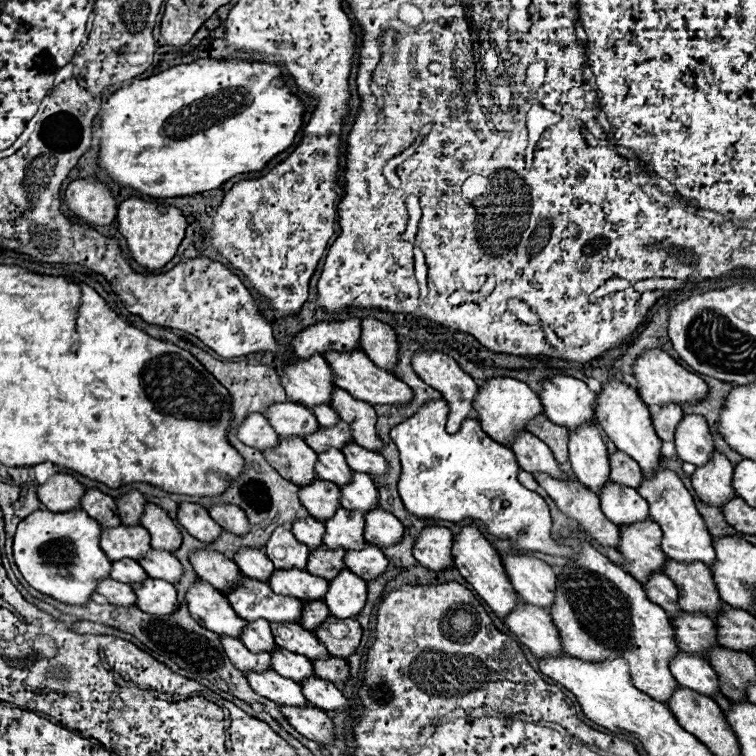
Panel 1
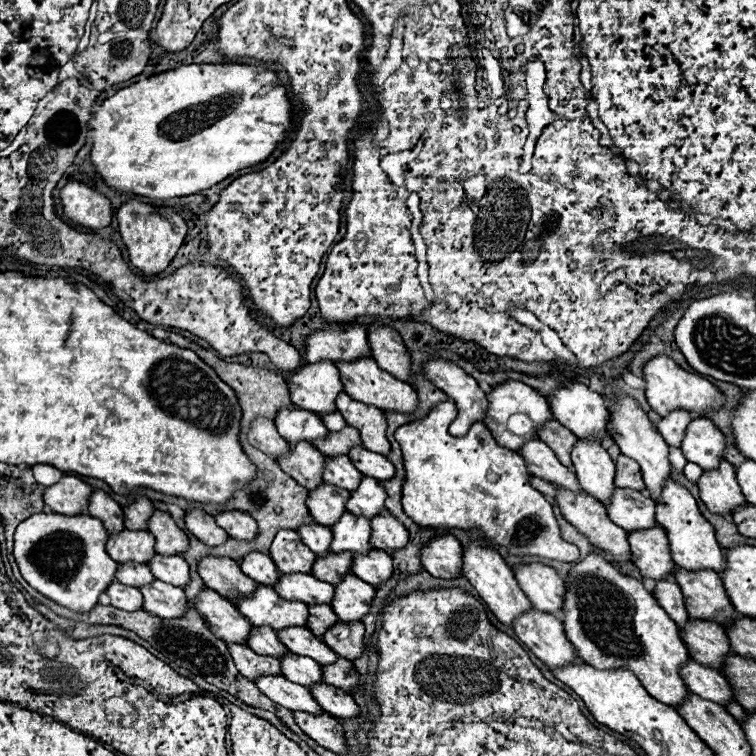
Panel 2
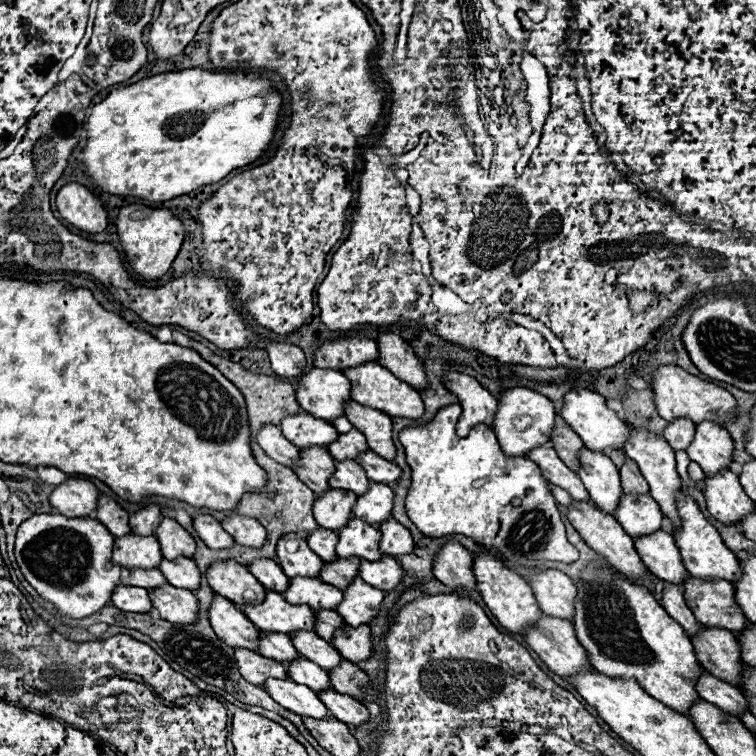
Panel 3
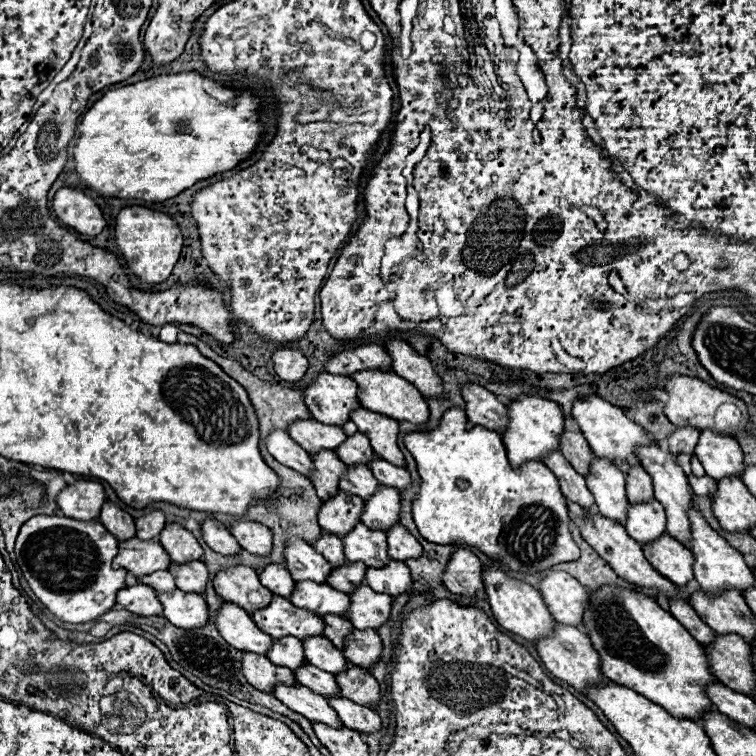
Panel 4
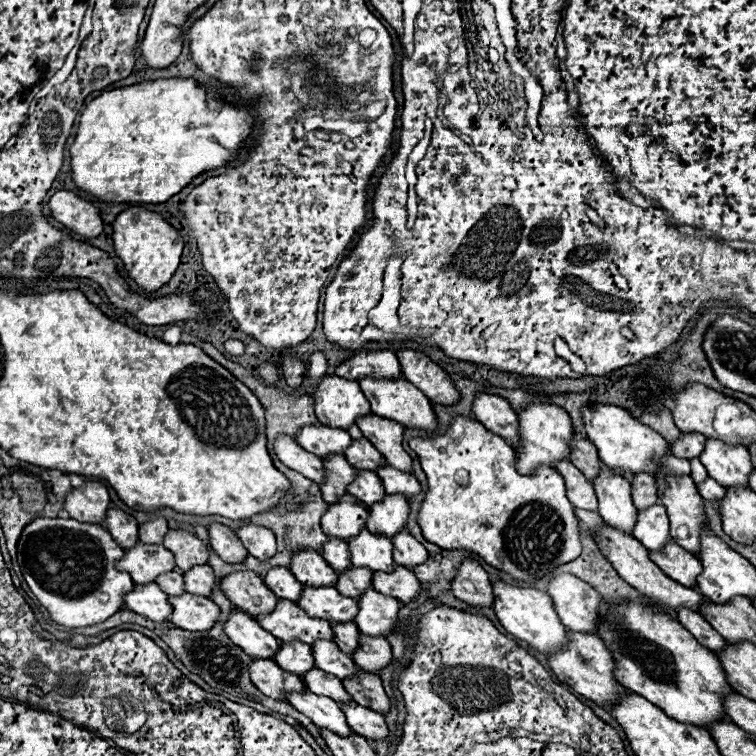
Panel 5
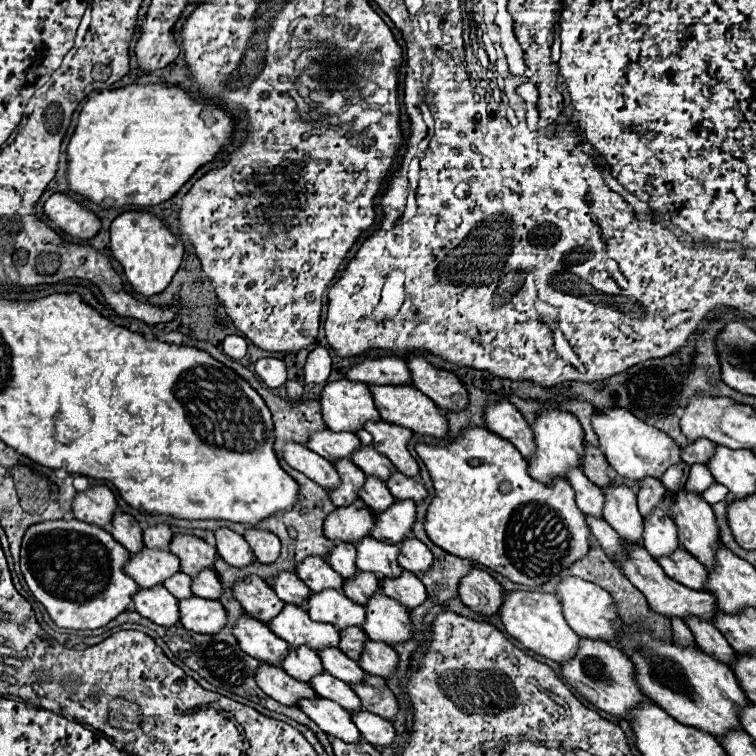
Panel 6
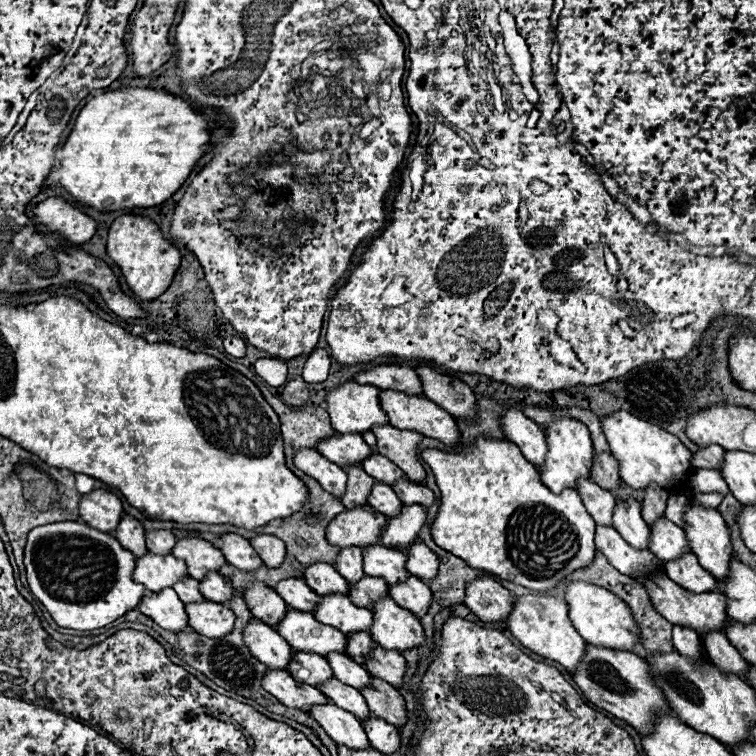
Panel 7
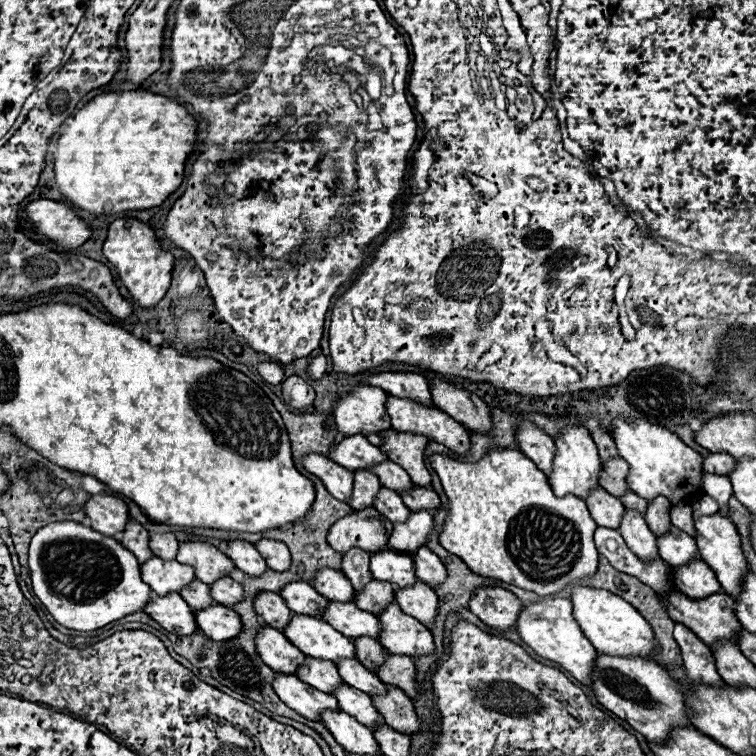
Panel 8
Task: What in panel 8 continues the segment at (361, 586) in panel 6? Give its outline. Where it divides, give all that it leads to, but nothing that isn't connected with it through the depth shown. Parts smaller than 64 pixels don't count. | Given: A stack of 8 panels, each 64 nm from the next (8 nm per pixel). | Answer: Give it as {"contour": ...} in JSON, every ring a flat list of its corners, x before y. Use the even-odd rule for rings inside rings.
{"contour":[[374,578,354,594,354,604,370,614,380,614,390,602,394,602,394,588]]}

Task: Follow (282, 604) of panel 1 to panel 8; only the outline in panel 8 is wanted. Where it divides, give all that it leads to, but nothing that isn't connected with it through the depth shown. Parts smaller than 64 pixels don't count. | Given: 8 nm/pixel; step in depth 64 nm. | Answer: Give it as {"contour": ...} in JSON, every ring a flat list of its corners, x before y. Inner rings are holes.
{"contour":[[294,614,282,632,306,656,332,662,336,658,354,658,354,642,320,618]]}

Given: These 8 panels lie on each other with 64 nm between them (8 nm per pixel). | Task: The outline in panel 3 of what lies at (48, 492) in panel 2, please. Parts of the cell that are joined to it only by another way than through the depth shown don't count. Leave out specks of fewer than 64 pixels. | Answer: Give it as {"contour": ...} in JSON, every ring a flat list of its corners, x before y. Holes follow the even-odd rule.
{"contour":[[68,478,58,484,50,494,50,506,68,518,90,516,96,508,98,490,92,482,80,478]]}

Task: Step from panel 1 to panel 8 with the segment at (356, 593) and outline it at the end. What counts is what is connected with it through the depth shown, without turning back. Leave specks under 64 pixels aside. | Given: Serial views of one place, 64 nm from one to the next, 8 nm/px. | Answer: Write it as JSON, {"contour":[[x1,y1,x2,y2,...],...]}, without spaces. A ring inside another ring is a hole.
{"contour":[[392,602,380,614,380,636,378,642,390,654,402,656,422,656,434,652,434,640,430,630,420,624,416,618,402,612,402,608]]}

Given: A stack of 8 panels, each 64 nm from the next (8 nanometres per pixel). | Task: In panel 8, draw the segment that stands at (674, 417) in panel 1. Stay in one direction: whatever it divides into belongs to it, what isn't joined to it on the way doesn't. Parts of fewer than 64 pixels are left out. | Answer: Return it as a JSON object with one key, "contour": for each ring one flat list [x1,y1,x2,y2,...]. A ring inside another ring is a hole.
{"contour":[[710,452,708,456,702,458,702,466,704,466,706,472,728,476,732,466,734,466,734,460,728,452]]}

